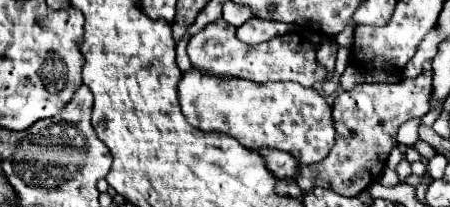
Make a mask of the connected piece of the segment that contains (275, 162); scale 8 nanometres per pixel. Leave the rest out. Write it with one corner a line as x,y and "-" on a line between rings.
257,149
257,153
263,157
267,169
271,173
275,173
277,179
297,177
297,165
299,165
299,161
293,159
289,153
279,153
275,149

